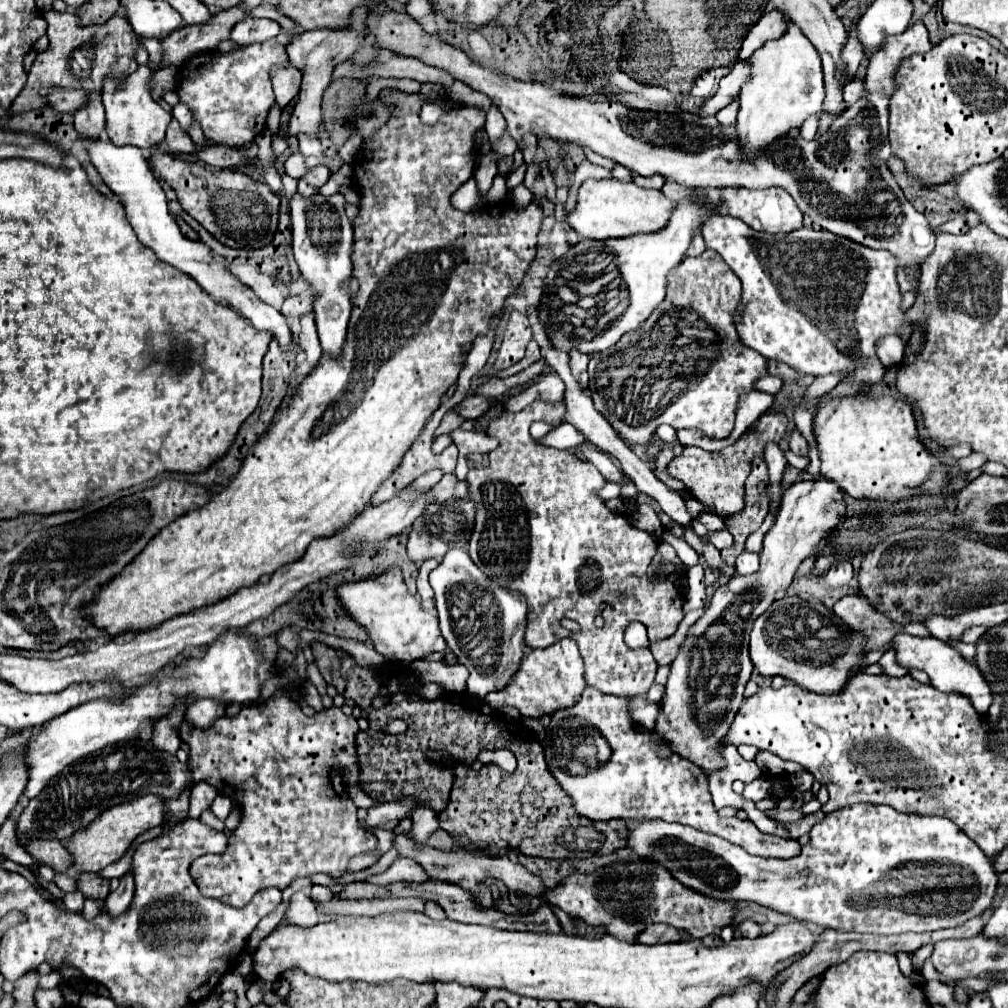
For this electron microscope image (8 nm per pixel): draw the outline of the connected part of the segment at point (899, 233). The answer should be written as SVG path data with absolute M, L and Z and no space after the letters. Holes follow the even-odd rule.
M378 5L378 13L374 13L374 21L370 21L370 33L376 35L376 47L380 49L390 49L396 55L408 55L408 57L418 57L428 65L444 67L450 75L454 75L458 81L468 83L472 89L486 93L492 103L500 109L508 123L508 133L518 139L522 133L534 133L538 139L542 137L552 137L556 141L570 141L580 147L590 147L594 153L610 157L618 161L620 165L628 167L630 171L638 175L662 175L664 179L676 181L682 187L750 187L750 189L766 189L766 187L784 187L798 207L808 213L814 221L814 225L828 229L836 235L850 237L862 245L868 245L872 249L888 249L902 261L902 269L898 271L898 283L902 283L902 293L904 293L904 305L906 309L912 307L914 295L912 295L912 285L914 285L914 273L904 271L910 261L922 263L926 255L934 249L934 231L926 217L918 213L912 203L906 199L904 191L898 187L892 171L886 167L886 161L892 157L892 149L888 143L888 117L890 111L888 103L890 97L896 89L896 71L904 59L908 59L914 53L926 53L930 51L932 44L928 39L928 31L922 23L910 25L902 37L890 37L886 41L886 49L880 53L874 53L870 57L868 73L864 79L866 85L866 95L858 99L854 105L850 105L836 121L830 125L830 129L824 133L824 137L816 137L814 141L802 141L802 139L790 139L784 137L778 141L778 145L772 145L758 157L758 165L738 165L734 157L738 157L738 145L734 145L734 125L720 125L714 117L698 117L692 113L650 113L650 111L638 111L630 109L622 103L590 103L586 99L572 99L568 95L556 93L550 87L542 83L524 83L524 81L514 81L506 75L500 75L492 69L484 69L480 65L474 65L468 55L456 47L446 45L440 41L436 35L426 33L412 17L406 13L394 13L386 9L386 5ZM384 11L382 17L378 13Z

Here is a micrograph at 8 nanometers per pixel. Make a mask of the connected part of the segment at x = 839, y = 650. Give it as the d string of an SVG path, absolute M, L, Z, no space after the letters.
M784 597L774 601L770 609L754 621L754 633L750 633L750 659L764 677L782 675L814 693L838 693L848 681L848 669L864 663L862 645L864 639L852 633L840 619L836 621L836 615L822 603L804 603L800 597Z

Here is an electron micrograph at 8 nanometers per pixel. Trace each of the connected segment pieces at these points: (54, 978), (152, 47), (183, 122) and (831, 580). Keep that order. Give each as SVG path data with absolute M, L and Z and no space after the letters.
M52 971L48 975L39 976L39 988L51 989L57 987L62 976L57 971Z
M144 41L146 51L150 53L150 61L158 63L160 67L164 65L164 51L162 51L162 43L160 41Z
M184 103L174 105L174 119L180 123L180 127L182 127L182 131L184 131L184 133L188 133L190 125L196 121L196 119L194 119L194 115L192 115L192 111L190 111Z
M842 563L842 565L834 565L834 569L830 569L830 573L826 573L824 583L826 587L844 587L850 585L852 581L852 565L850 563Z

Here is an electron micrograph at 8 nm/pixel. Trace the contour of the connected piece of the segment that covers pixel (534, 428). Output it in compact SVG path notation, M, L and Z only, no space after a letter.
M537 421L531 425L530 434L535 440L539 440L554 428L553 425L544 423L544 421Z

